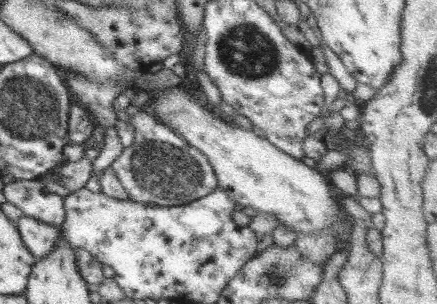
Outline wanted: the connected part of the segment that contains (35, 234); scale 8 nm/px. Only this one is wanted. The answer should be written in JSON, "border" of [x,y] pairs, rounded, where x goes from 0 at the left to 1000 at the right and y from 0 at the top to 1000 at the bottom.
{"border":[[[53,707],[37,734],[48,789],[82,849],[108,842],[135,786],[135,750]]]}

